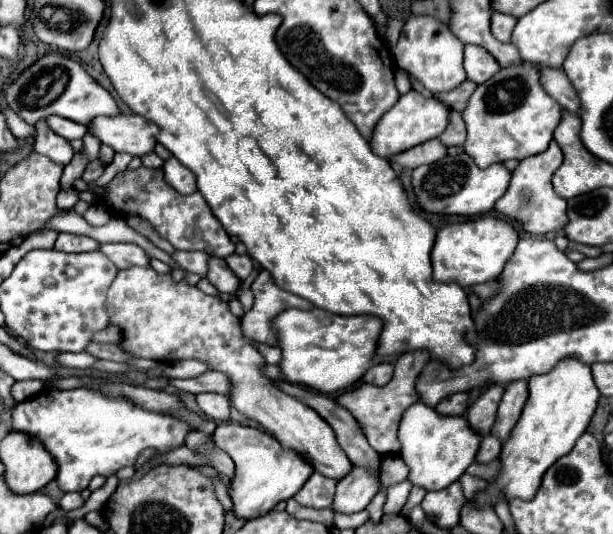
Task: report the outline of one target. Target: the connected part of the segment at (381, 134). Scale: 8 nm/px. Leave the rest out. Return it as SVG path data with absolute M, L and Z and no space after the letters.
M409 90L407 94L403 94L397 104L379 120L373 138L371 138L371 148L377 156L381 158L389 158L397 152L403 152L407 148L413 148L421 142L427 142L431 138L437 138L449 124L449 108L445 104L441 104L435 98L423 98L419 92Z

